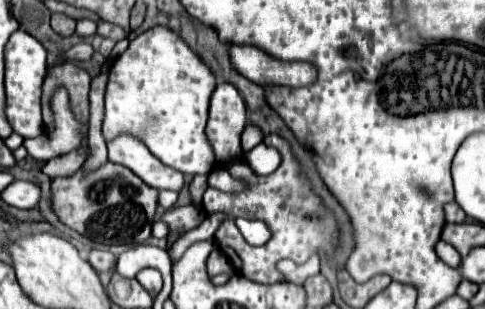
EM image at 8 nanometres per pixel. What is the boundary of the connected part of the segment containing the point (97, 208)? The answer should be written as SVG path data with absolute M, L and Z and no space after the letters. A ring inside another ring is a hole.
M106 163L96 171L76 171L70 177L52 179L52 211L70 229L104 245L138 245L150 237L158 207L158 191L138 181L124 165ZM126 191L132 191L128 197Z

